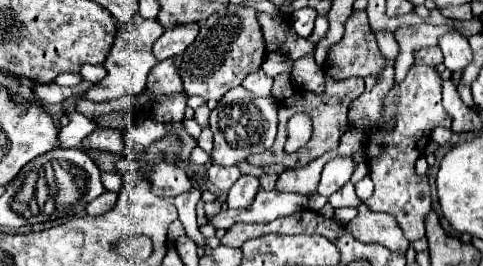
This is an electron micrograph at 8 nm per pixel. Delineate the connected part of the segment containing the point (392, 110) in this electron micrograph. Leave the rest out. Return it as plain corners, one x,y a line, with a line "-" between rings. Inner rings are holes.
412,65
406,79
394,83
394,87
384,97
384,115
380,121
368,129
366,135
366,163
370,167
370,179
374,181
374,193
364,205
372,211
392,213
408,241
418,241
424,237
424,217
430,207
430,185
428,177
420,177
414,171
414,161
424,155
430,133
434,127
450,129
452,117
442,107
442,79
436,69
428,65
-
404,109
404,119
400,111
-
390,119
394,121
392,131
388,129

